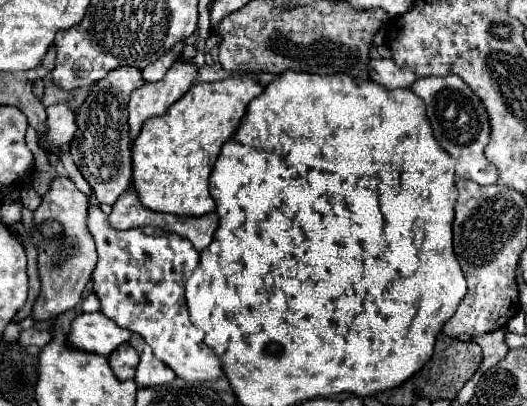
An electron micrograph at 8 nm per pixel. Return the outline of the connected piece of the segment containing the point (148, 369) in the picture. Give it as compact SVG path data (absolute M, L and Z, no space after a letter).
M131 334L129 344L137 350L141 362L137 366L137 374L135 374L135 382L143 388L149 386L161 386L161 384L169 384L175 374L173 370L169 370L169 366L165 366L161 360L157 360L151 352L151 348L145 344L145 340L139 334Z

